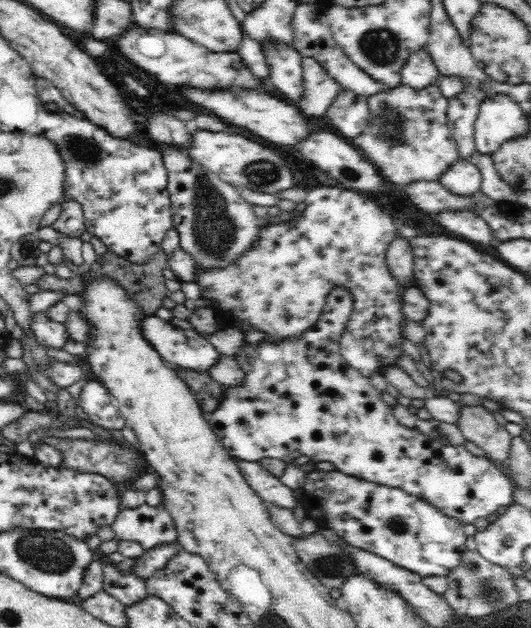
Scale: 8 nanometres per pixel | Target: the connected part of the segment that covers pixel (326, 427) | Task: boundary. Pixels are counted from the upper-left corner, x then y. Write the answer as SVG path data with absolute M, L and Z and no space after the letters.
M344 289L332 291L327 296L322 316L319 316L316 326L308 331L308 336L304 334L300 340L284 344L262 341L246 346L244 356L238 358L246 371L246 384L242 388L228 387L228 398L209 415L209 422L222 439L224 447L238 460L250 462L272 457L291 465L302 454L309 456L311 462L316 464L330 462L336 471L358 476L358 479L404 488L404 492L412 492L428 500L432 506L460 518L465 524L473 525L475 520L490 516L499 506L512 505L512 486L496 464L486 457L470 453L463 444L447 445L415 427L401 425L391 411L392 406L382 401L381 393L369 383L369 379L360 376L344 362L337 352L337 342L352 307L353 300Z

